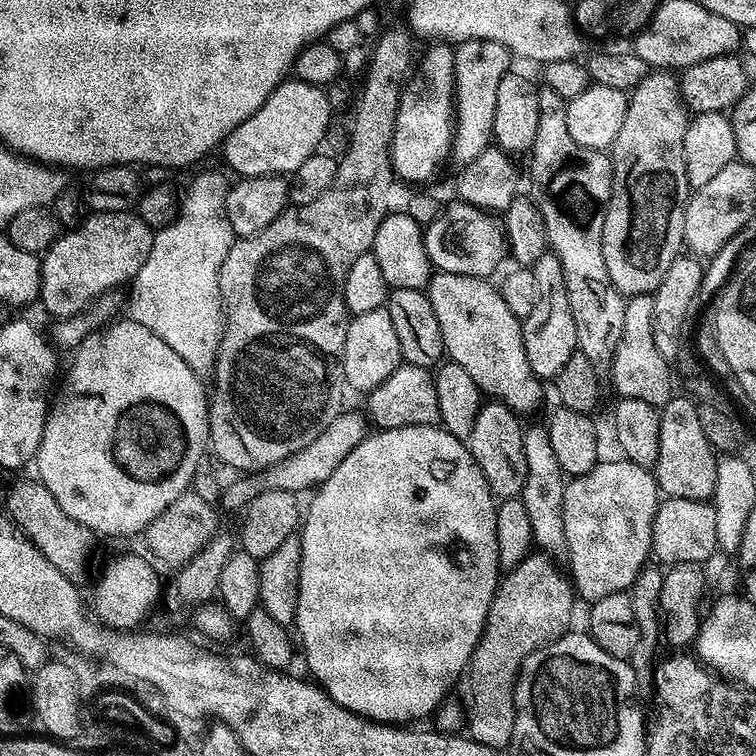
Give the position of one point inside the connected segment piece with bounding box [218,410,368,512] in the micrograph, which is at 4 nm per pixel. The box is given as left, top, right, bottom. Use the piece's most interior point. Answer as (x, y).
(308, 468)

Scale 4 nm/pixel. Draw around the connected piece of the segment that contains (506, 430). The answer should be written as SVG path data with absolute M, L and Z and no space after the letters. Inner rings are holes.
M485 403L480 409L478 419L474 422L474 430L470 430L470 438L466 442L474 462L478 462L490 486L493 497L500 500L519 497L522 486L526 482L524 428L520 420L521 417L505 404Z

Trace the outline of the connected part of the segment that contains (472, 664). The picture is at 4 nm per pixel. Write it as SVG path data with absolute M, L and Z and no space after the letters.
M529 554L518 566L507 569L501 575L496 593L490 602L490 610L486 614L484 632L480 635L478 646L468 660L466 675L462 684L468 687L468 700L466 699L466 732L471 740L487 748L497 750L507 749L514 734L514 698L512 690L516 686L516 675L520 672L522 663L529 654L546 646L551 640L557 640L573 627L572 600L574 601L574 588L569 577L564 576L556 568L549 557L543 554Z

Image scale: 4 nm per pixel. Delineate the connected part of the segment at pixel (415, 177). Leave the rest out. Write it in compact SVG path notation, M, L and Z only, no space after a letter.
M432 46L428 53L424 56L424 61L419 61L418 71L412 79L407 81L406 87L400 94L400 105L398 106L398 114L396 115L396 125L394 126L394 138L392 139L392 168L401 180L407 182L409 185L416 186L419 180L428 179L439 166L440 162L449 155L450 147L452 145L452 134L454 131L454 97L456 95L456 79L454 78L454 51L448 46Z

